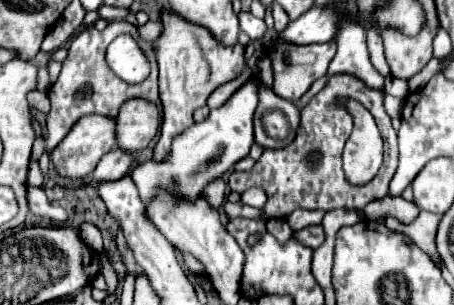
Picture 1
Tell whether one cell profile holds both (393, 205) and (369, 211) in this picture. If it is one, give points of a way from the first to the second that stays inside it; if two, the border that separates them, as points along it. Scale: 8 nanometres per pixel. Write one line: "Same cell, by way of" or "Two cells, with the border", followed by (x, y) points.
Same cell, by way of (381, 211)

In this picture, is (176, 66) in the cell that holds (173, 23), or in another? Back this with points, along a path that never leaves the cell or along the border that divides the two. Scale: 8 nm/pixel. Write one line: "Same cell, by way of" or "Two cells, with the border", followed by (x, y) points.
Same cell, by way of (173, 46)

